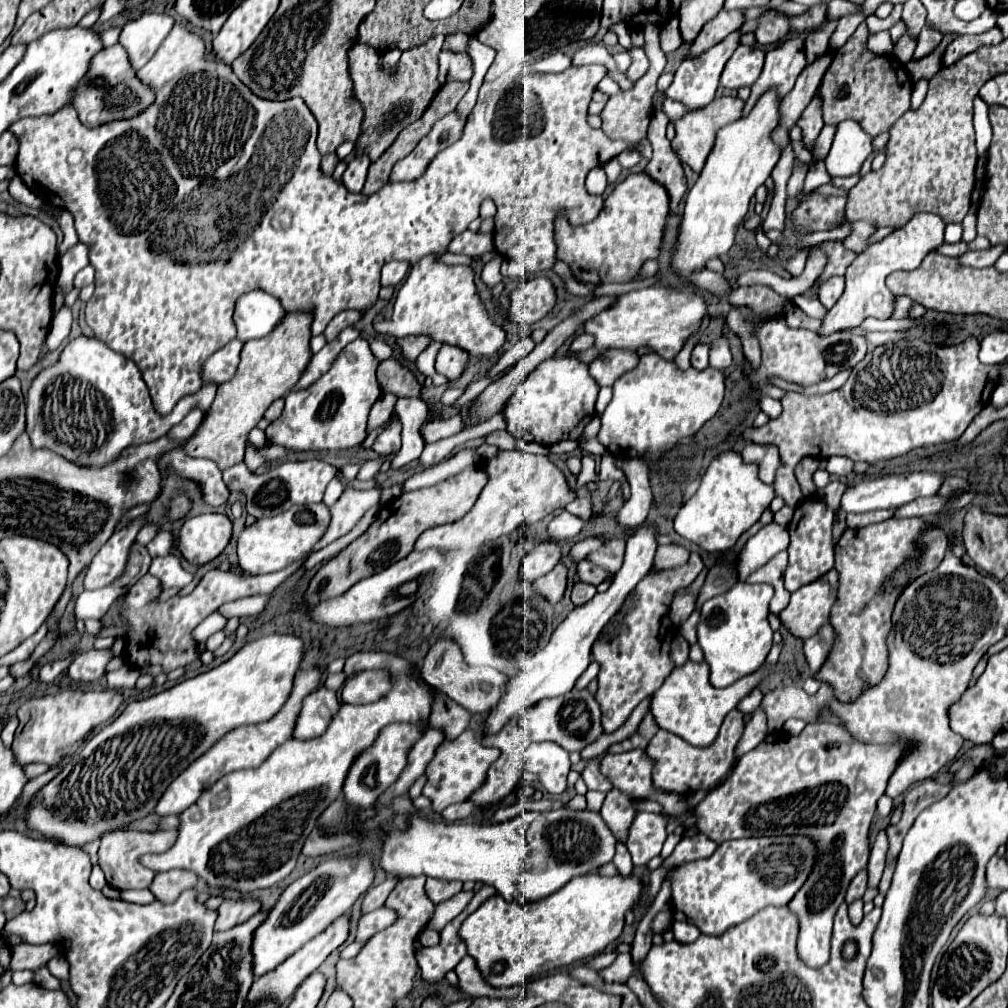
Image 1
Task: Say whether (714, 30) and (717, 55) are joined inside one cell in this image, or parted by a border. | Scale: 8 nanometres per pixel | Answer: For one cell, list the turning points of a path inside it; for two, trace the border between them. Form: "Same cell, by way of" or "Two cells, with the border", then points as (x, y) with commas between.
Two cells, with the border (682, 60), (701, 57), (706, 50), (719, 44), (728, 34), (740, 29)

